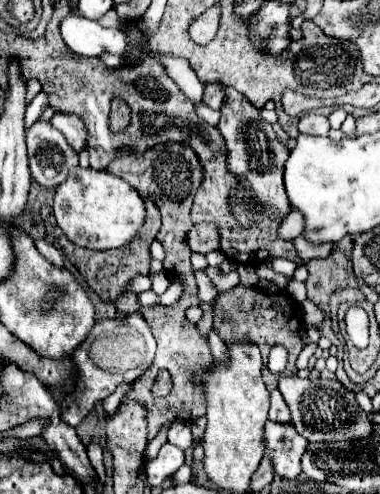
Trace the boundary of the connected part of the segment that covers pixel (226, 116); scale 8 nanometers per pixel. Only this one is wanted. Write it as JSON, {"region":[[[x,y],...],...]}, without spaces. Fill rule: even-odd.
{"region":[[[229,90],[221,106],[221,120],[217,128],[227,146],[227,166],[229,174],[235,178],[235,190],[247,194],[247,196],[231,194],[229,198],[231,214],[243,228],[251,228],[263,218],[283,222],[291,212],[283,188],[283,170],[285,160],[289,158],[289,148],[277,140],[271,124],[267,124],[261,118],[259,108],[253,108],[253,104],[249,104],[249,100],[237,90]]]}

